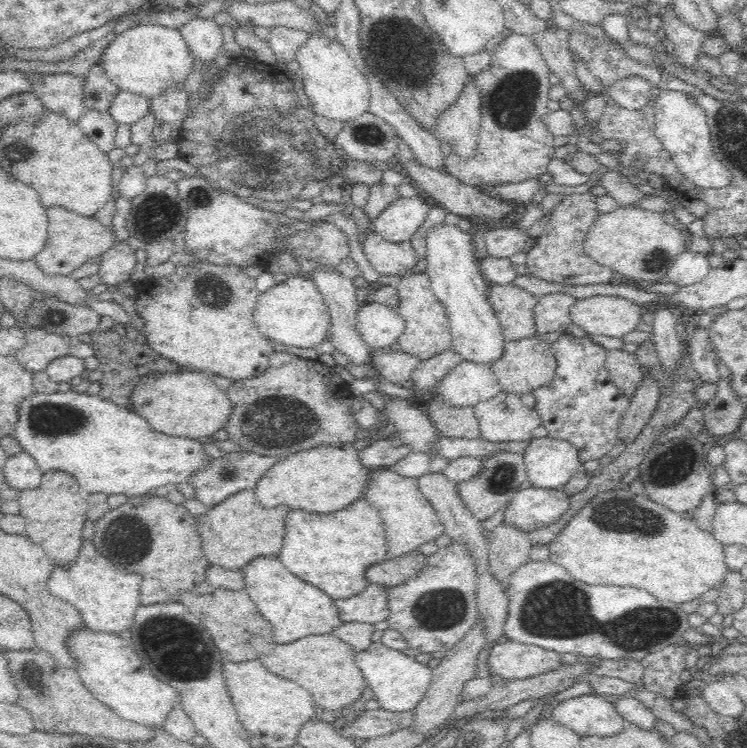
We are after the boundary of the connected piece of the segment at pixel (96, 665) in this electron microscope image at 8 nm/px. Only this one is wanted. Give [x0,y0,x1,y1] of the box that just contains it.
[68,627,181,727]

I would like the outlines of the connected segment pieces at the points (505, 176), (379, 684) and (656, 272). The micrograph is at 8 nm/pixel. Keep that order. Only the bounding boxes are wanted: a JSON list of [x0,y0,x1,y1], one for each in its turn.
[[445,33,554,187],[355,643,431,713],[583,206,688,282]]

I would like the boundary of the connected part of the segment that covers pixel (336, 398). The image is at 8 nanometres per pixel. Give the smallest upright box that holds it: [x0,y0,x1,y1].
[225,353,359,460]

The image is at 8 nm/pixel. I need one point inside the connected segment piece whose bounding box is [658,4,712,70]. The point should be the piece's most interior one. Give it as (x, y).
(687, 41)

